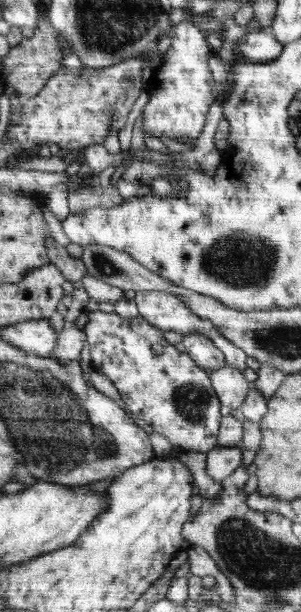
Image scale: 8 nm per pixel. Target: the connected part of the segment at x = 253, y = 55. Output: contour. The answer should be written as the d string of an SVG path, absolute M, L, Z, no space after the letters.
M253 27L249 29L243 41L237 42L236 50L242 52L247 62L266 64L280 56L283 46L275 39L270 29L261 30Z

